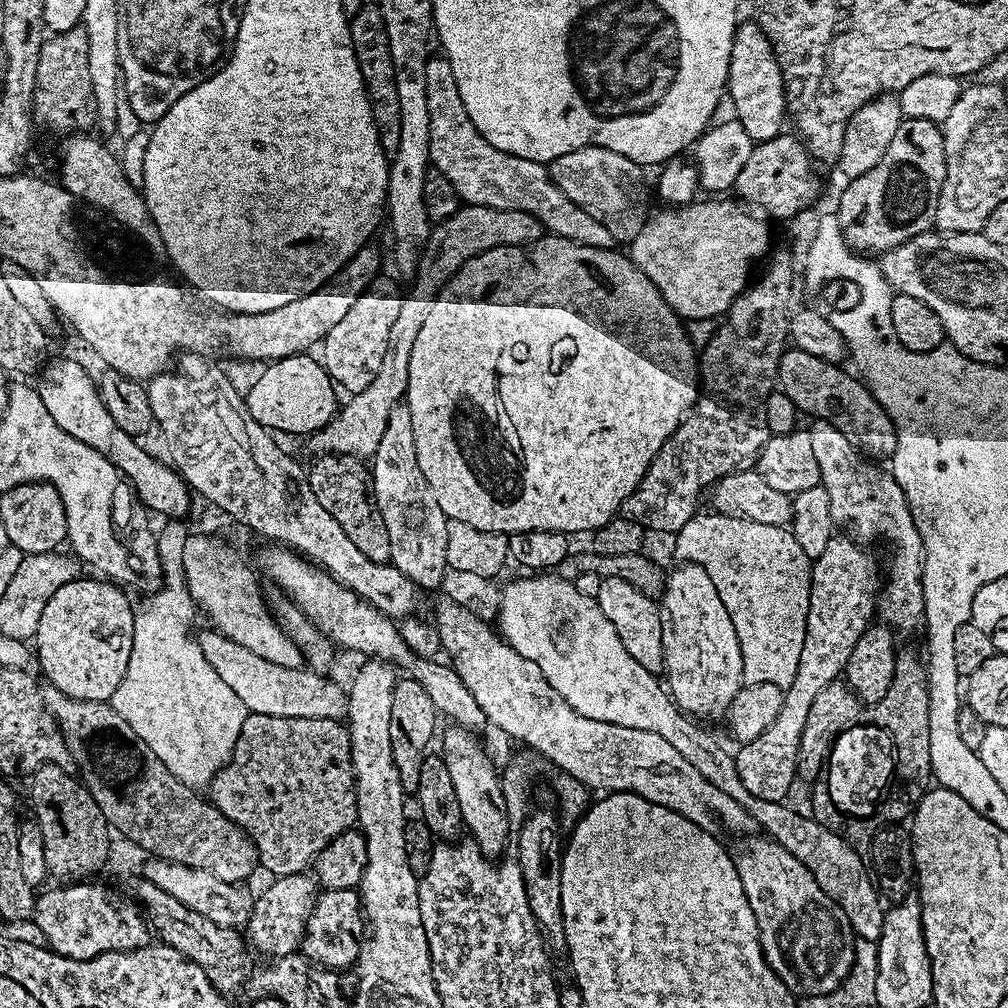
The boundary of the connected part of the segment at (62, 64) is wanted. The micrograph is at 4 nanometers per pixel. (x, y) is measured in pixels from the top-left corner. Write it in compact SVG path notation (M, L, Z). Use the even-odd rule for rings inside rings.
M77 26L49 35L42 46L42 54L38 54L36 67L36 89L32 99L32 115L35 123L52 132L57 132L60 138L69 134L84 134L88 127L96 124L96 103L94 102L94 82L90 82L90 42L86 42L86 30Z

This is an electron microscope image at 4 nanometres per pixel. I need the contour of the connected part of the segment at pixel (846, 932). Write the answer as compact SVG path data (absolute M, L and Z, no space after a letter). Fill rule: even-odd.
M756 835L741 839L744 841L740 849L735 849L734 859L738 878L742 878L742 890L746 890L746 902L750 902L750 910L754 910L754 918L758 922L764 961L795 997L830 994L850 974L856 957L857 937L844 911L828 897L822 886L818 886L818 882L814 882L814 874L810 874L810 870L806 870L790 850L771 838Z

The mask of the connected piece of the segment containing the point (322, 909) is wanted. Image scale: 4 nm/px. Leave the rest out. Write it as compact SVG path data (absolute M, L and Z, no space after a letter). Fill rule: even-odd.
M357 889L321 891L316 897L316 905L312 907L312 913L304 931L303 955L321 968L351 969L360 955L361 936L365 928L366 921L362 915L360 893Z

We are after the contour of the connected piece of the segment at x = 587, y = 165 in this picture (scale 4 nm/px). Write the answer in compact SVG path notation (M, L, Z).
M592 144L589 148L579 148L570 154L554 158L547 165L547 170L558 190L562 190L562 194L566 194L566 198L570 198L570 202L574 202L576 207L586 210L590 218L598 218L598 222L602 222L602 226L606 226L606 230L614 234L617 242L630 242L636 237L638 230L642 230L642 226L648 223L650 211L648 212L648 188L644 185L645 169L630 158Z

